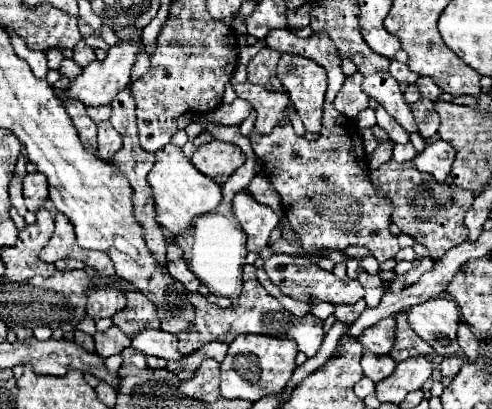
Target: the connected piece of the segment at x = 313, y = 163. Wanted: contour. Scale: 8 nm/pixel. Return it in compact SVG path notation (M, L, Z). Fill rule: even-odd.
M286 28L270 30L266 36L266 48L276 50L280 54L294 54L294 56L298 54L298 56L310 58L328 72L328 91L326 91L322 114L322 136L318 140L308 142L306 138L296 136L294 128L290 124L278 124L272 130L272 134L268 134L268 136L258 134L256 130L250 134L252 148L256 152L256 156L262 158L262 162L264 162L264 176L272 182L272 186L282 196L284 214L286 214L292 230L300 236L300 242L294 242L294 244L284 242L284 240L280 244L272 244L272 252L274 254L316 254L314 250L320 250L320 248L344 250L348 246L366 246L378 262L394 258L394 254L400 250L400 246L398 246L398 240L388 232L390 204L382 196L378 196L374 192L374 188L370 188L370 174L368 174L364 144L362 144L362 138L360 138L360 132L358 132L354 120L340 114L333 105L334 96L338 94L338 88L344 84L344 78L346 78L340 70L338 50L334 48L334 44L330 44L328 36L312 34L310 38L298 38L296 34L288 32ZM317 178L322 178L322 193L319 193L322 196L312 196L312 194L317 194L312 190L317 189Z

